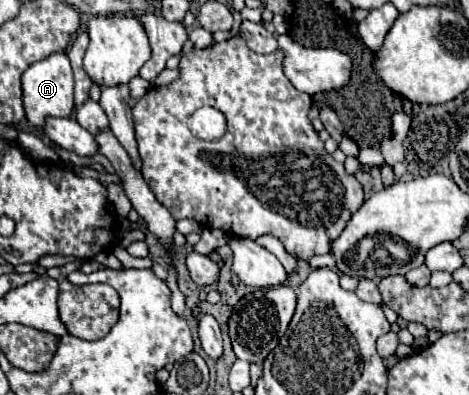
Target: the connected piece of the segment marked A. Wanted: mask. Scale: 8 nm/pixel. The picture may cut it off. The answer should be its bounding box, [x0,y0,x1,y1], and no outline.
[23,54,73,128]

